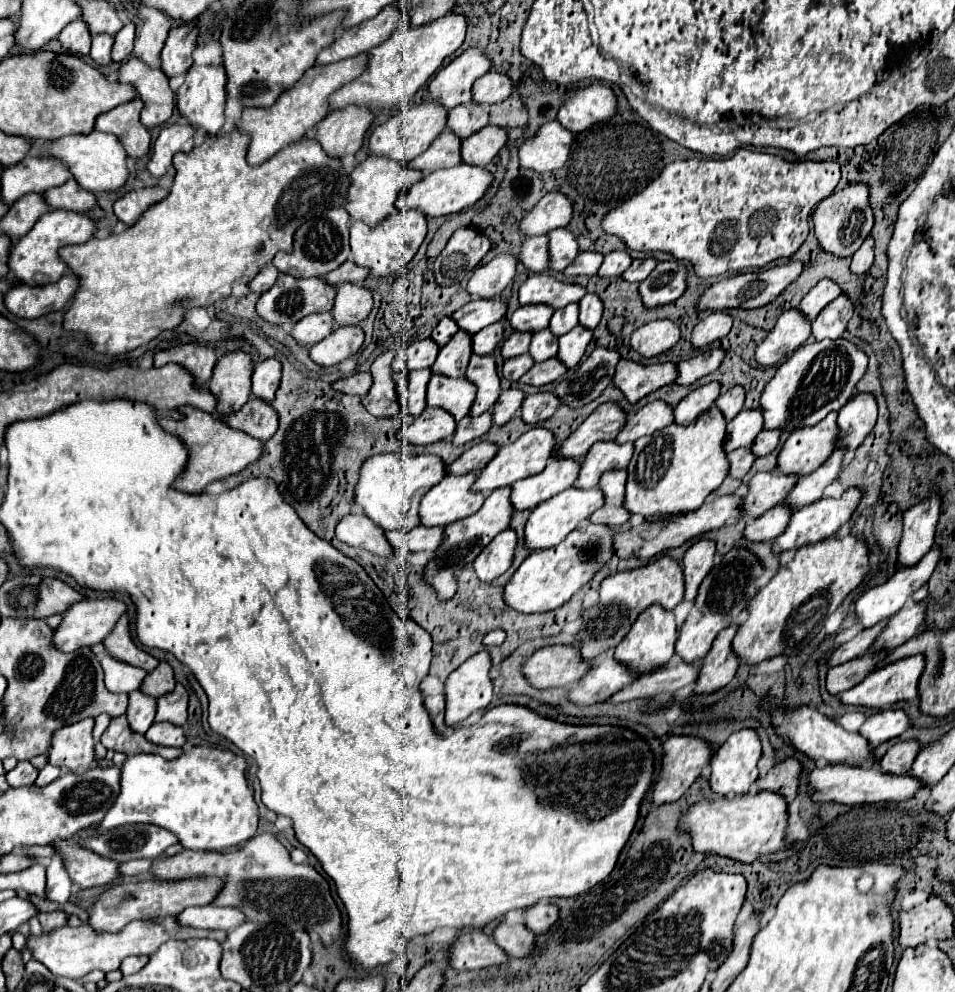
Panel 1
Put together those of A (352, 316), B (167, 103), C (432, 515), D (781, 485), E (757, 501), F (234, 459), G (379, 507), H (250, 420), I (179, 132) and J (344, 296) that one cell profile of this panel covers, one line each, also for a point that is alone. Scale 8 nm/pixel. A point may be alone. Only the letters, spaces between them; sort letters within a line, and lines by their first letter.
A J
B
C
D E
F
G
H
I

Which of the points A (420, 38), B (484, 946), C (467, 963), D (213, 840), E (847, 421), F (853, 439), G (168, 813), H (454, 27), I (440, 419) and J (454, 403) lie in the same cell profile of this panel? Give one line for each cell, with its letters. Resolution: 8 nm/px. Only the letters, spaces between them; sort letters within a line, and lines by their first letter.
A H
B C
D G
E F
I
J

